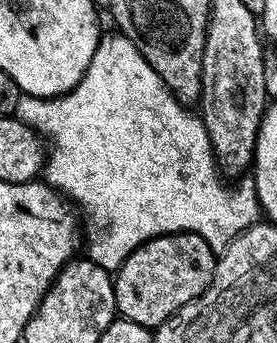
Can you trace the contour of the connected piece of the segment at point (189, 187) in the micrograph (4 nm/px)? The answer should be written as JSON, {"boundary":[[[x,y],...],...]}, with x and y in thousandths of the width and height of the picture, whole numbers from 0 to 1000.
{"boundary":[[[437,99],[412,105],[372,102],[347,134],[347,157],[332,157],[332,181],[318,181],[318,204],[303,227],[256,268],[238,268],[224,280],[101,280],[83,277],[65,297],[61,347],[79,350],[105,373],[119,373],[141,397],[155,399],[173,423],[173,452],[159,481],[159,525],[184,548],[224,563],[256,598],[274,601],[285,621],[310,618],[310,711],[325,720],[318,752],[347,764],[365,781],[390,796],[415,796],[426,778],[455,761],[462,741],[491,732],[523,703],[545,700],[570,688],[592,688],[606,679],[635,676],[700,676],[780,741],[816,732],[816,723],[863,688],[881,671],[895,671],[913,653],[935,650],[939,598],[931,592],[931,566],[913,545],[852,548],[787,548],[809,534],[805,516],[787,496],[787,478],[773,469],[773,440],[751,402],[751,379],[729,362],[726,335],[700,338],[682,312],[661,309],[625,274],[599,257],[599,242],[549,204],[549,192],[491,146],[491,134]]]}

